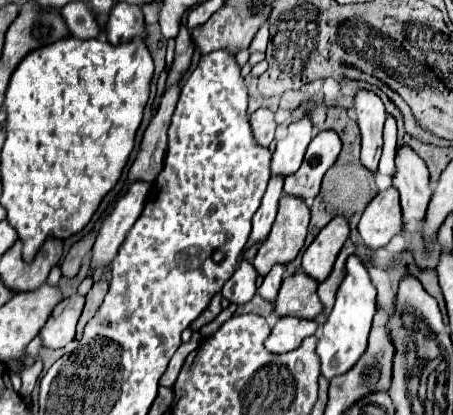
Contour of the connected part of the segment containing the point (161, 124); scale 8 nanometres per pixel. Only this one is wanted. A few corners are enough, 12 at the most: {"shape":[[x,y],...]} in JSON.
{"shape":[[178,80],[162,96],[144,134],[132,180],[154,182],[164,166],[168,120],[180,96]]}

